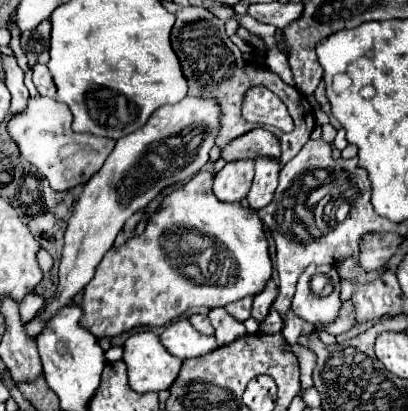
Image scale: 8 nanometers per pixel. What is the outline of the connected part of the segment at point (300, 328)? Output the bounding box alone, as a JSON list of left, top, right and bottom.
[283,308,313,344]

